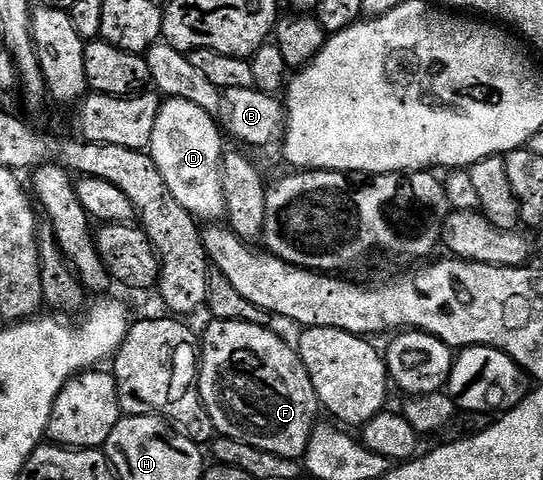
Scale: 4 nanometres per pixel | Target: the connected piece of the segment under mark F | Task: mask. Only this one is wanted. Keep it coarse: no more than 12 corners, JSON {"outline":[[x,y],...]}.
{"outline":[[213,320],[197,388],[214,429],[300,461],[311,374],[269,327]]}

